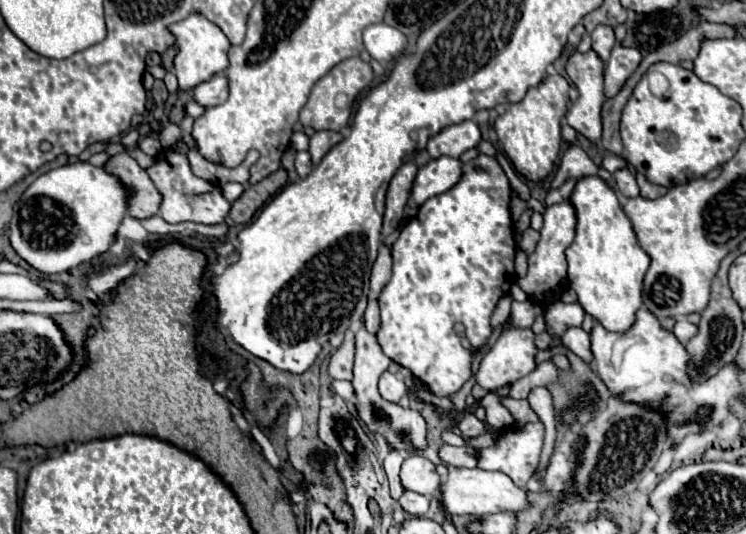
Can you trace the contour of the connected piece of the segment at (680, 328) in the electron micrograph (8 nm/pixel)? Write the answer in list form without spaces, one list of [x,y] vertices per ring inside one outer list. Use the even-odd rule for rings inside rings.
[[[677,319],[675,327],[673,327],[673,335],[675,335],[681,343],[687,343],[695,333],[697,333],[697,327],[695,327],[693,323],[689,323],[687,319]]]

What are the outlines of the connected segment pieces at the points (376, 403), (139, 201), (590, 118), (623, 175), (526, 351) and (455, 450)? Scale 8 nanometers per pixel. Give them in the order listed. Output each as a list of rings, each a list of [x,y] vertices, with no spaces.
[[[365,325],[355,335],[357,351],[355,351],[355,369],[353,369],[353,387],[359,399],[359,417],[365,421],[369,431],[379,433],[391,447],[395,449],[423,449],[425,447],[425,421],[413,409],[403,409],[397,403],[385,403],[377,391],[377,379],[387,369],[391,359],[381,351],[381,345],[375,335],[371,335]]]
[[[127,153],[111,155],[105,161],[103,169],[107,173],[115,175],[125,185],[125,189],[129,191],[127,213],[131,217],[145,219],[145,217],[159,213],[161,195],[157,195],[153,181],[147,177],[147,173],[139,167],[139,163],[131,155],[127,155]]]
[[[589,49],[587,53],[579,53],[575,51],[569,59],[567,59],[567,65],[565,65],[565,71],[567,71],[567,77],[569,81],[575,85],[575,89],[579,91],[579,97],[577,101],[571,103],[571,107],[567,109],[565,113],[565,121],[577,131],[581,133],[583,137],[587,137],[589,141],[599,141],[601,139],[601,105],[605,101],[605,95],[603,95],[603,69],[605,69],[605,63],[599,59],[599,55]]]
[[[619,169],[615,171],[615,183],[617,189],[625,195],[625,197],[637,197],[639,195],[639,187],[635,181],[635,175],[629,169]]]
[[[503,329],[497,337],[497,341],[491,345],[491,349],[483,355],[477,373],[475,373],[475,381],[477,385],[495,391],[507,383],[515,383],[517,379],[525,377],[527,373],[531,373],[535,369],[535,335],[531,329]]]
[[[443,443],[439,449],[439,457],[443,463],[453,465],[453,467],[475,467],[477,459],[473,459],[477,451],[473,447],[455,447],[455,445],[447,445]]]

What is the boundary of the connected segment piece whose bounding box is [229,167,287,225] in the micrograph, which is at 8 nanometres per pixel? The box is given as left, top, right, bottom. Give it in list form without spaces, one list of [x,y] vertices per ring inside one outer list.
[[[281,167],[279,171],[271,173],[269,177],[265,177],[263,181],[251,185],[233,205],[229,211],[231,221],[237,225],[245,225],[251,221],[251,217],[255,215],[255,211],[267,201],[271,199],[283,185],[287,183],[287,171]]]

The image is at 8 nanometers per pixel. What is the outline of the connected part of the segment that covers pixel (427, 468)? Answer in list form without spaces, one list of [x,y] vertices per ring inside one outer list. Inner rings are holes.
[[[415,453],[407,455],[407,459],[403,461],[399,479],[401,479],[403,489],[409,489],[421,495],[433,495],[433,487],[437,487],[439,483],[435,465],[429,459]]]

